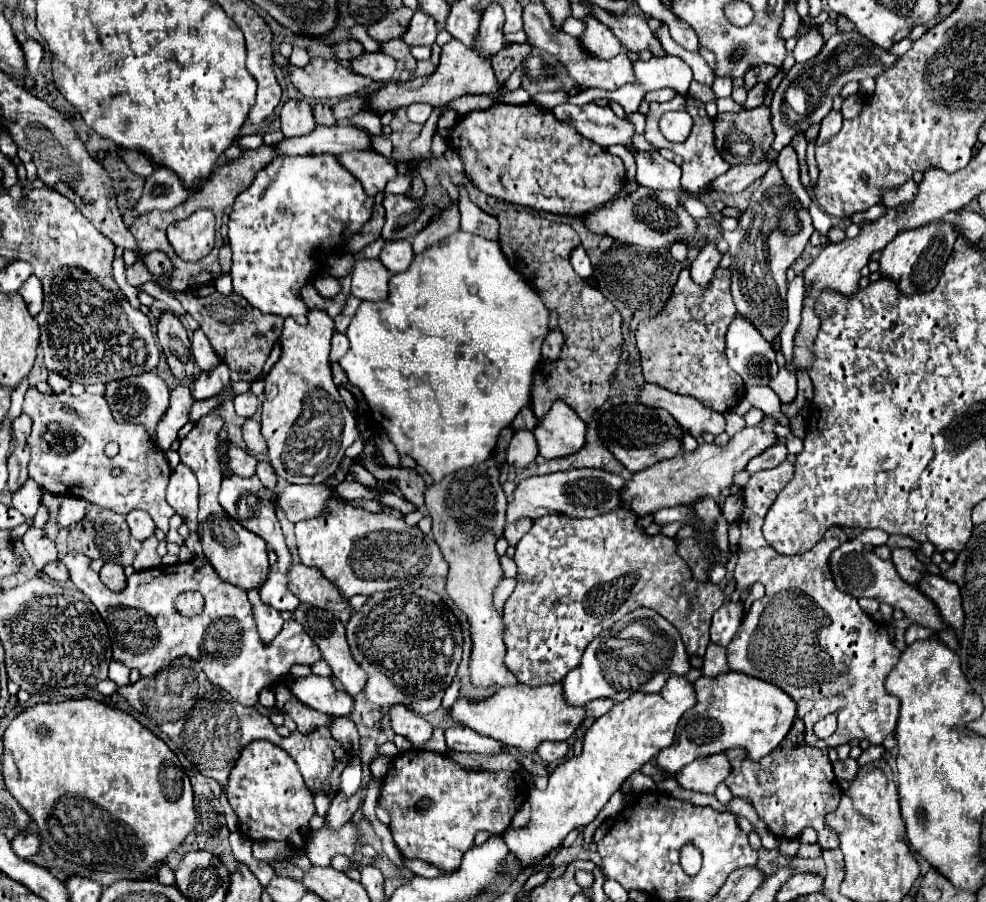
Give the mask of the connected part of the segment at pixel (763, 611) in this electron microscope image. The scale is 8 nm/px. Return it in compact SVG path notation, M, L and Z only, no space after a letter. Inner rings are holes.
M782 462L772 470L752 474L742 490L744 510L738 522L742 536L734 580L740 592L754 582L762 582L766 596L752 604L740 632L728 644L728 666L734 672L772 682L790 694L798 702L798 718L806 724L806 744L830 748L854 738L882 744L898 720L900 700L886 692L884 680L898 664L900 652L892 644L886 624L882 626L864 614L854 596L836 590L832 584L826 560L834 548L848 540L842 528L826 530L812 550L798 556L780 556L768 548L760 528L768 508L790 478L792 464ZM832 712L838 712L838 728L834 736L820 740L812 726Z

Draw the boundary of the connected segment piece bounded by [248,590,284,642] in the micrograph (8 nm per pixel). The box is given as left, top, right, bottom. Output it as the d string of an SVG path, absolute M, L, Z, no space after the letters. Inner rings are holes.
M248 590L248 596L256 596L252 600L252 606L254 606L254 618L256 618L256 624L258 624L258 632L264 638L264 642L270 642L282 630L284 618L280 616L280 612L276 608L266 606L258 598L258 590Z

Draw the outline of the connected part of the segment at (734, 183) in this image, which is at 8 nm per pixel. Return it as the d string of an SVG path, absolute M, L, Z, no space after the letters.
M768 154L760 164L738 164L732 166L724 176L714 180L712 190L724 190L724 192L742 192L756 180L764 176L764 172L770 168L772 156Z

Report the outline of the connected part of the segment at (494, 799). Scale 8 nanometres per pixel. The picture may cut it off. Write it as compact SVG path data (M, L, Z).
M408 750L400 752L396 758L392 758L390 768L382 780L378 806L386 808L390 812L390 832L392 838L402 852L404 858L420 858L440 870L452 872L460 866L460 860L466 850L474 846L474 838L478 832L504 832L516 810L524 804L528 798L528 784L522 780L520 774L500 770L500 772L472 772L458 764L454 764L448 756L426 752L426 750Z

